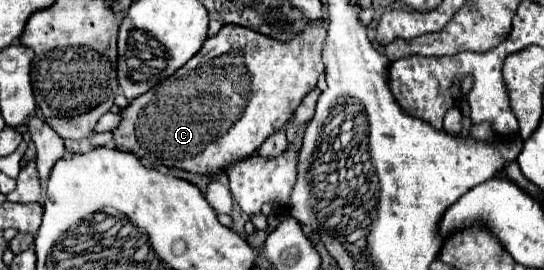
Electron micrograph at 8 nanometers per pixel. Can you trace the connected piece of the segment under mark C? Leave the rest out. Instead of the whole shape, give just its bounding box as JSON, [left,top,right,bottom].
[113,24,325,176]

